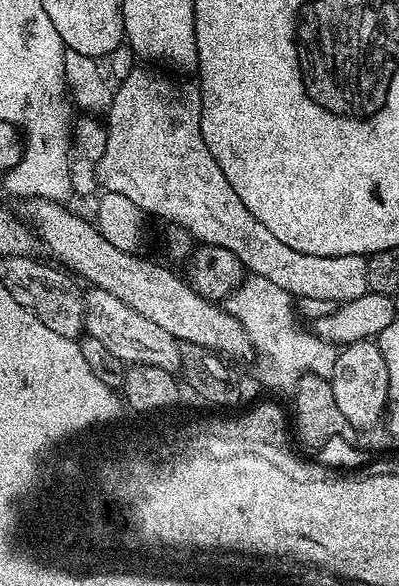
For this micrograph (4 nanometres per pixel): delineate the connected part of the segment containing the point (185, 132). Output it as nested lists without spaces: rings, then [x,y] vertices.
[[[135,66],[128,77],[117,84],[113,101],[107,108],[106,147],[97,167],[97,184],[105,192],[124,193],[124,197],[128,197],[128,201],[136,201],[147,216],[159,215],[167,219],[167,224],[183,227],[199,244],[211,243],[232,249],[249,274],[268,277],[268,281],[280,285],[280,289],[287,291],[294,299],[314,297],[339,304],[365,295],[370,290],[367,256],[312,257],[308,253],[288,249],[288,245],[272,237],[272,233],[268,233],[268,229],[264,229],[264,225],[248,213],[244,201],[236,197],[228,177],[224,177],[204,141],[201,90],[193,82],[177,83],[166,75],[157,75],[142,67],[145,66]]]

